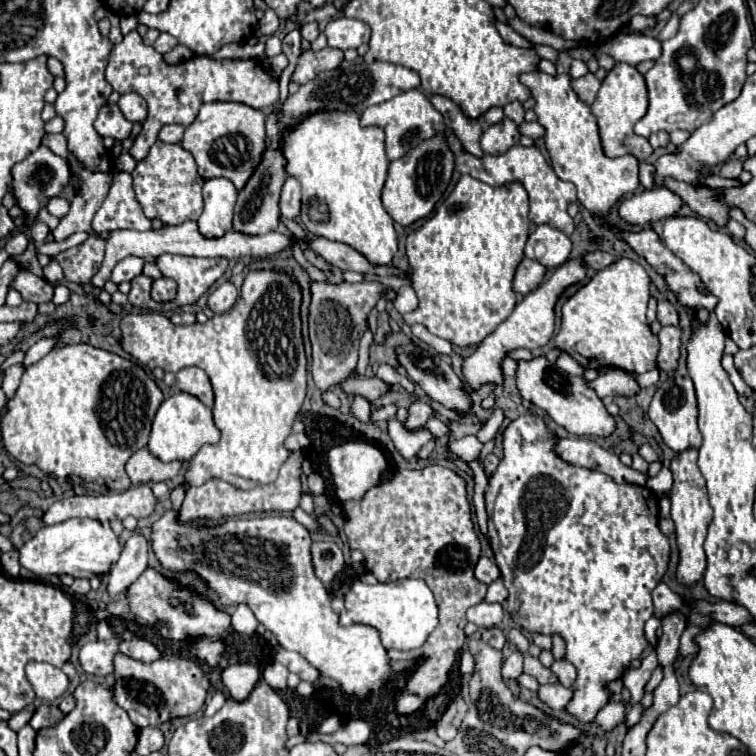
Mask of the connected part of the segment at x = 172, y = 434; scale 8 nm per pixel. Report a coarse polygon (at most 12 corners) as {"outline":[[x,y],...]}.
{"outline":[[198,397],[162,401],[146,449],[190,461],[220,431]]}

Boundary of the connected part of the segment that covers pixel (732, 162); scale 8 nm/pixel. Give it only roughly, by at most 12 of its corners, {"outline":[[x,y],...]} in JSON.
{"outline":[[732,157],[722,163],[720,177],[736,179],[742,161]]}

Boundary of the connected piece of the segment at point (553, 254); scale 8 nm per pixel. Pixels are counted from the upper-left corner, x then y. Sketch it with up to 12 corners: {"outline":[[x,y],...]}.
{"outline":[[538,225],[524,255],[544,267],[568,259],[572,241],[550,225]]}

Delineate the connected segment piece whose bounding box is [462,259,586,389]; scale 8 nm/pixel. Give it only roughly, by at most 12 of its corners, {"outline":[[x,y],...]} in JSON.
{"outline":[[568,261],[528,293],[464,359],[468,389],[502,383],[516,347],[540,349],[554,333],[558,295],[586,277]]}

